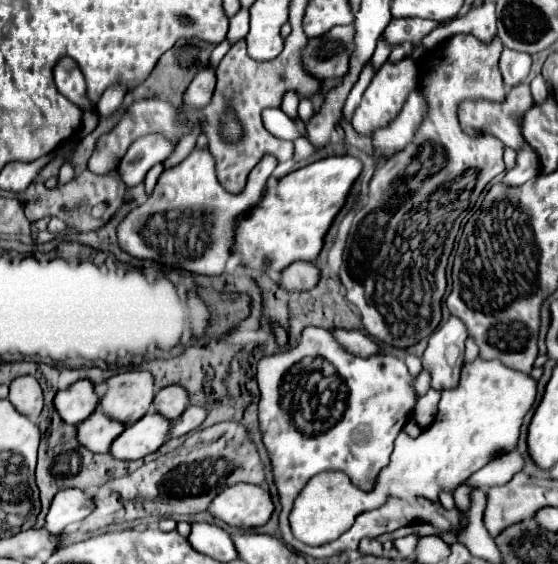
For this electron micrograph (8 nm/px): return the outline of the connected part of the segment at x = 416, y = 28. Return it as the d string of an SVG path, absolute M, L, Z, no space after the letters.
M392 18L384 30L384 40L390 46L404 44L420 44L426 34L430 34L440 22L430 22L426 18Z

